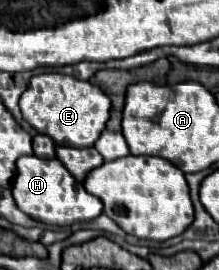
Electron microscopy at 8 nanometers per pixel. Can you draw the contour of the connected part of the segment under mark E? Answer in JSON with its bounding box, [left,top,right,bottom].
[20,74,110,146]

